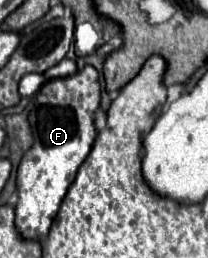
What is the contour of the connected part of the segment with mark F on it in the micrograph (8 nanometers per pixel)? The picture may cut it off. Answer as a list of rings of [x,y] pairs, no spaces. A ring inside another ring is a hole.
[[[84,66],[80,72],[72,76],[54,78],[42,84],[36,92],[34,112],[30,114],[30,124],[34,132],[32,148],[22,156],[16,174],[16,190],[18,190],[18,204],[16,212],[16,230],[24,240],[42,240],[52,220],[74,182],[74,176],[88,156],[94,138],[94,112],[100,104],[100,82],[98,72],[92,66]]]

